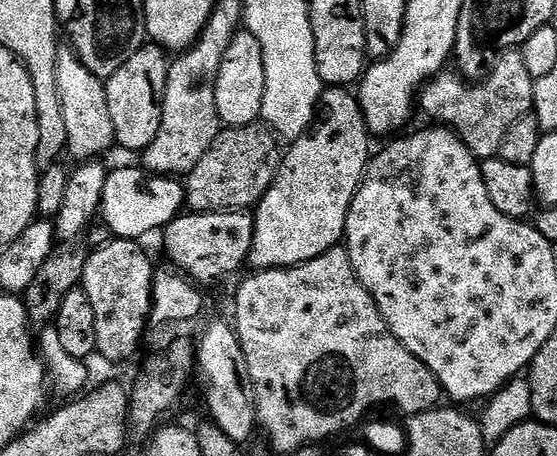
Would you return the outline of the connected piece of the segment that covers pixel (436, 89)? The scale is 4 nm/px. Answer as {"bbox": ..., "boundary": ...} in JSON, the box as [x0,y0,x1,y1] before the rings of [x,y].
{"bbox":[420,51,536,157],"boundary":[[[518,51],[501,54],[488,75],[477,83],[471,83],[457,72],[448,72],[442,71],[426,82],[420,93],[423,111],[435,117],[438,120],[435,122],[453,129],[475,157],[495,156],[504,139],[504,131],[508,131],[516,119],[533,110],[536,78],[528,75],[528,67],[524,67],[524,59]]]}

